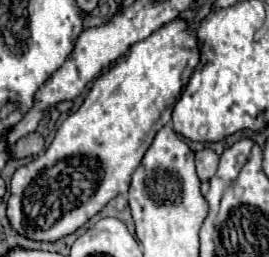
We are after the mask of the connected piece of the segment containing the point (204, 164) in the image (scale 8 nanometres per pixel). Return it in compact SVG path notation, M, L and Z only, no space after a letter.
M201 150L195 154L195 166L197 166L197 176L201 182L207 182L219 164L219 156L213 150Z

